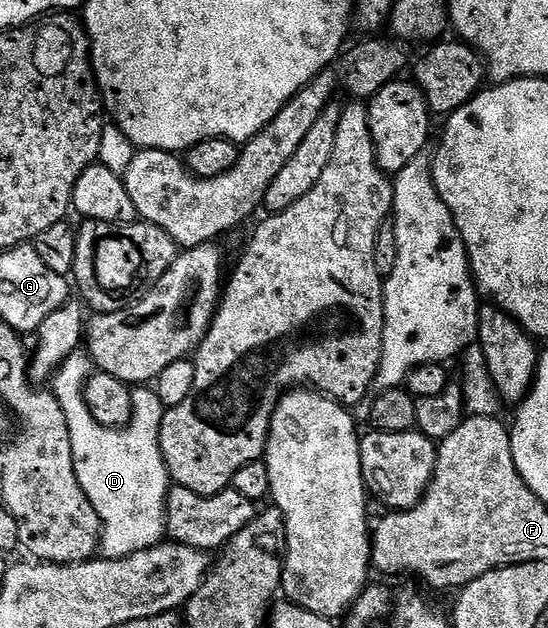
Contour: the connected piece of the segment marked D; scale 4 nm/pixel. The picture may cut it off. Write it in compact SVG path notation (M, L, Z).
M81 350L73 352L71 358L64 360L57 369L51 391L59 406L63 406L63 418L67 418L67 430L71 434L71 454L75 462L75 474L79 478L79 486L83 486L83 494L87 494L91 506L95 506L95 514L99 514L101 519L100 555L107 560L118 560L127 558L131 554L139 554L139 550L153 548L156 544L162 543L167 536L165 503L169 497L171 481L159 446L163 409L156 391L137 390L133 392L133 413L129 424L125 428L103 426L95 422L95 418L91 418L91 410L87 410L85 381L90 375L90 357Z

